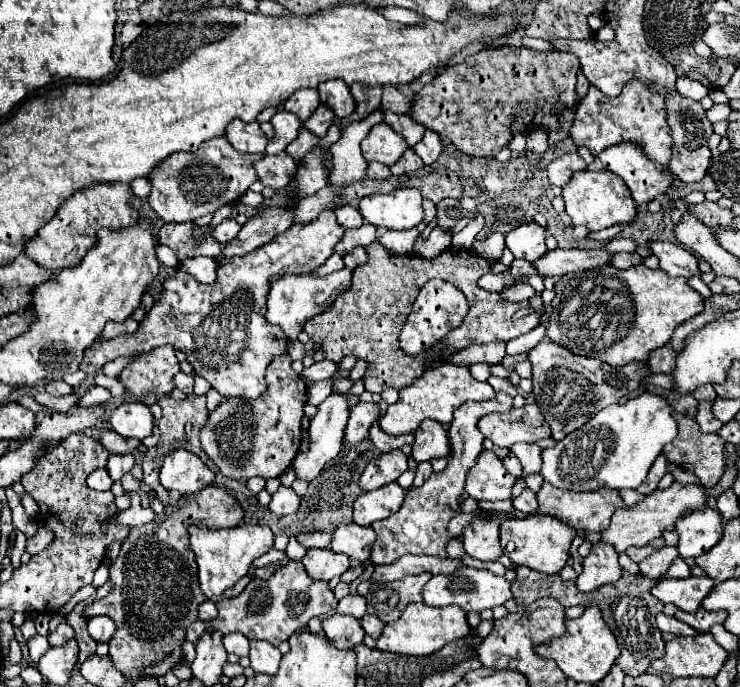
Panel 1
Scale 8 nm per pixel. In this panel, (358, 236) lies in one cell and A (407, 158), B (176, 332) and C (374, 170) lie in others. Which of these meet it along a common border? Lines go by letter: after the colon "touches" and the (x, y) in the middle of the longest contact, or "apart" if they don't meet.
A: apart
B: touches (339, 242)
C: apart

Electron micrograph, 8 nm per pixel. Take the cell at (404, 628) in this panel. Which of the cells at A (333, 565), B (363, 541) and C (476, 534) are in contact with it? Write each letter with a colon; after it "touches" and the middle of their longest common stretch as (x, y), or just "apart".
A: apart
B: apart
C: apart

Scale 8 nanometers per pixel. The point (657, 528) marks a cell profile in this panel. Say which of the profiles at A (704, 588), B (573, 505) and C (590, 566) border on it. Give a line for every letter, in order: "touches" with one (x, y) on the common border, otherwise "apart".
A: apart
B: touches (612, 517)
C: touches (610, 544)

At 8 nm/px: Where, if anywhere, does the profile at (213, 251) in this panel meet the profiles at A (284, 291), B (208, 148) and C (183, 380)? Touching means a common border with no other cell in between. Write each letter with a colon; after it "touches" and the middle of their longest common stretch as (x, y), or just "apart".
A: apart
B: touches (177, 222)
C: apart

